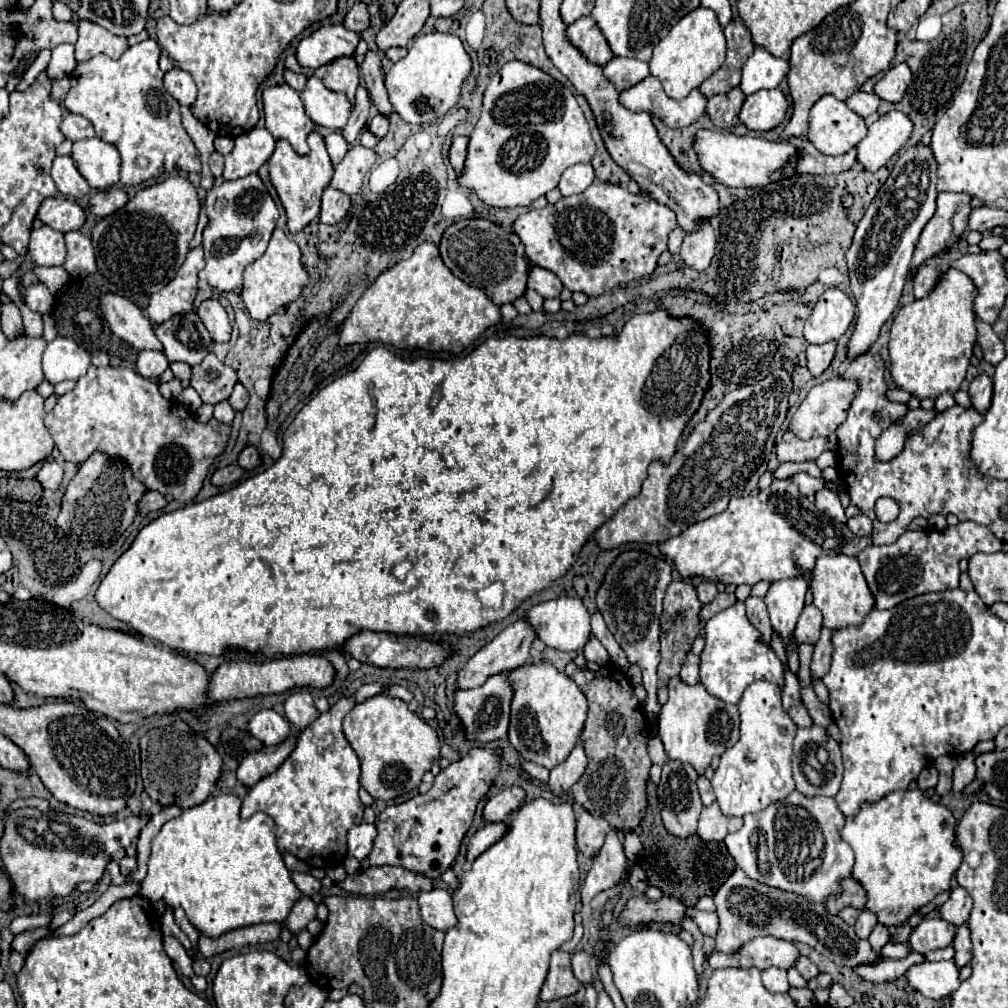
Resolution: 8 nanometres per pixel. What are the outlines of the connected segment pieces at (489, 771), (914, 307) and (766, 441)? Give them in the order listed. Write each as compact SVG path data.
M472 747L460 761L442 769L428 793L416 795L406 803L386 807L378 819L378 835L374 839L370 865L400 865L412 873L426 875L430 879L440 877L452 867L460 843L472 825L480 799L490 791L494 777L500 773L502 749Z
M948 269L926 299L916 299L896 315L890 329L892 381L918 399L956 393L966 377L974 341L974 283L960 271Z
M776 369L758 383L742 385L730 391L712 409L702 423L694 427L684 445L666 463L652 461L640 495L626 501L610 521L594 535L602 549L614 549L622 543L662 543L680 535L688 525L722 513L728 501L742 493L750 475L758 469L764 453L776 443L780 425L788 411L792 375Z

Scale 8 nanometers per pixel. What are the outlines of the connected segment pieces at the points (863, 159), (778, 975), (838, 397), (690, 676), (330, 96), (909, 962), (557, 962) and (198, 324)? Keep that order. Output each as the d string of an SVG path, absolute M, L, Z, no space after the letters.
M888 111L868 127L866 139L858 143L858 161L866 171L878 171L892 155L896 155L912 133L912 121L902 111Z
M770 967L770 969L762 971L762 983L770 993L788 993L788 989L790 989L786 971L782 971L778 967Z
M832 377L826 383L820 383L816 387L812 387L806 395L806 399L800 403L798 411L792 415L790 421L790 431L798 437L798 439L810 439L810 437L828 437L836 431L836 427L840 423L846 421L846 413L850 409L850 403L854 399L854 391L858 389L858 385L850 379L842 379L842 377Z
M688 653L682 671L680 671L680 679L688 685L696 685L700 683L700 675L698 675L698 667L700 667L700 657L694 653Z
M310 77L300 97L304 101L306 115L316 125L326 129L344 129L352 113L352 101L344 93L330 91L320 79Z
M910 951L908 957L896 961L896 959L882 959L882 963L874 963L874 967L856 967L854 971L872 983L880 983L880 981L894 981L898 977L902 977L906 973L906 967L912 967L914 963L922 963L924 957L916 951Z
M554 951L550 959L550 971L546 977L546 983L542 987L540 999L542 1001L552 1001L560 997L568 997L580 989L580 981L572 975L570 967L570 953L564 951Z
M194 311L174 315L162 325L152 327L156 337L164 345L164 353L170 361L184 361L188 365L196 365L208 355L210 343L214 343L204 323Z

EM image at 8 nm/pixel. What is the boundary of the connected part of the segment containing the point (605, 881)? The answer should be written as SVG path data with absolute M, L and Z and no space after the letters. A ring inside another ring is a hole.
M612 829L606 837L604 847L594 859L592 869L588 871L584 885L580 889L582 903L590 903L592 897L596 897L600 891L614 887L624 875L628 875L632 869L632 863L626 859L622 843L616 837L616 831Z

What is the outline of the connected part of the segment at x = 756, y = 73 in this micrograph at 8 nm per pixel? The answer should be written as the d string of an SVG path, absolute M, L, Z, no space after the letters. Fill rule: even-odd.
M756 47L754 55L742 69L742 91L746 95L760 89L774 89L788 73L788 61L770 55L764 47Z

